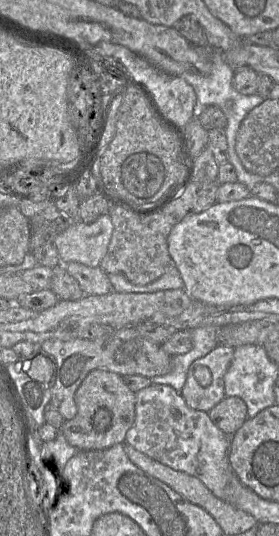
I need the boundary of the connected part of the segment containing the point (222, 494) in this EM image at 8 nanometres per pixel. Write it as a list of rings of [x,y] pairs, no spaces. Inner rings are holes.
[[[152,383],[135,393],[135,421],[125,443],[150,458],[198,478],[217,498],[226,501],[226,484],[234,475],[228,461],[229,440],[205,411],[191,409],[169,385]]]

